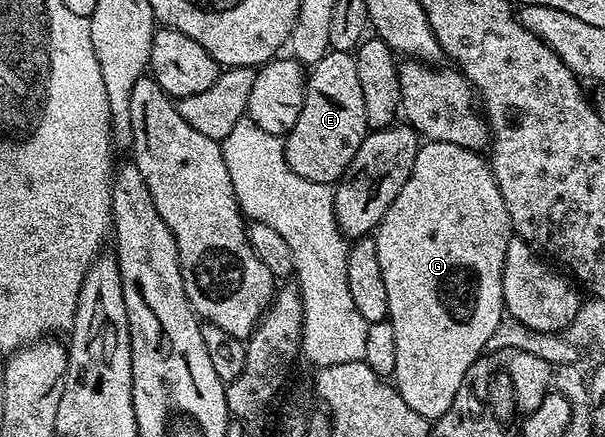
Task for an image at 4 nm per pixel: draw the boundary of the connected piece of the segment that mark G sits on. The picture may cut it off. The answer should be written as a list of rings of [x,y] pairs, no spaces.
[[[426,141],[417,151],[411,176],[407,176],[407,184],[403,184],[399,196],[391,200],[391,208],[387,208],[383,220],[377,225],[375,231],[379,268],[383,268],[383,284],[387,284],[387,308],[389,309],[387,320],[395,328],[395,372],[391,378],[403,396],[403,400],[407,400],[408,406],[415,408],[419,416],[430,420],[441,418],[447,412],[447,408],[451,408],[455,396],[461,393],[466,385],[465,378],[470,377],[471,364],[475,364],[475,360],[486,353],[491,332],[499,328],[505,310],[503,268],[507,244],[511,237],[509,213],[503,204],[503,196],[499,192],[499,184],[495,180],[490,163],[486,159],[484,162],[481,157],[478,151],[468,150],[459,144]]]

